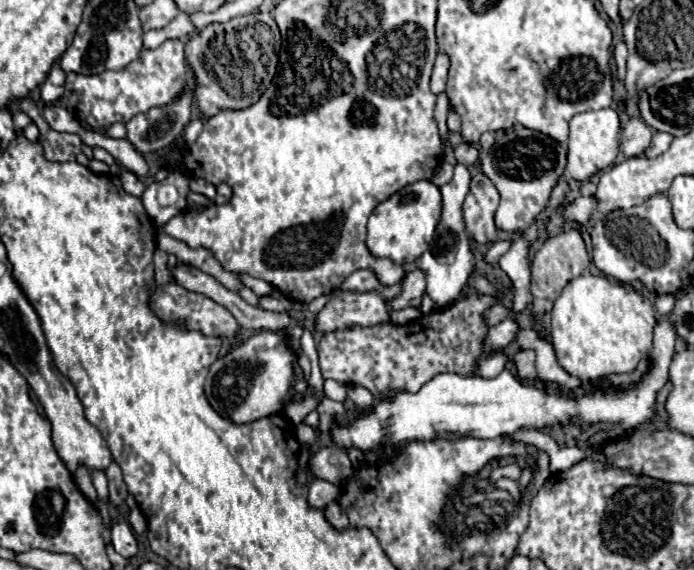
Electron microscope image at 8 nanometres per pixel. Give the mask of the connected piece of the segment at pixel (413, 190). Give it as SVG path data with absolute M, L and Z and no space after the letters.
M432 181L410 183L408 187L400 189L398 193L394 193L392 197L388 197L386 201L376 205L376 209L372 211L372 215L368 219L368 241L366 241L366 245L368 245L372 255L376 255L376 257L390 257L396 265L400 265L404 269L412 269L410 265L428 249L428 243L434 239L434 231L436 231L436 225L440 221L440 215L442 215L442 195L440 195L440 189Z

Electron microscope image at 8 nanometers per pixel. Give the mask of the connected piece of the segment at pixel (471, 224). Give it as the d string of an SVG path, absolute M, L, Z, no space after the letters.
M474 173L470 191L464 199L462 211L466 221L466 231L478 243L492 243L496 241L496 225L494 225L494 211L498 207L500 195L494 183L482 173Z

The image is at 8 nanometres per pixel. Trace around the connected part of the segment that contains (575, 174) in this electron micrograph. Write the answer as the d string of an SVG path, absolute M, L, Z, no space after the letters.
M612 107L600 111L578 113L570 119L570 139L568 139L568 163L566 173L576 181L588 181L598 171L614 165L620 145L620 121Z

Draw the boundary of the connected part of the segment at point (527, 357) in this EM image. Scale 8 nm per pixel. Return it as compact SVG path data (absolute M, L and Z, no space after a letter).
M518 351L514 355L514 363L516 363L516 369L518 369L518 377L520 379L526 379L526 381L536 381L536 383L544 383L538 379L538 373L536 373L536 353L534 351Z

